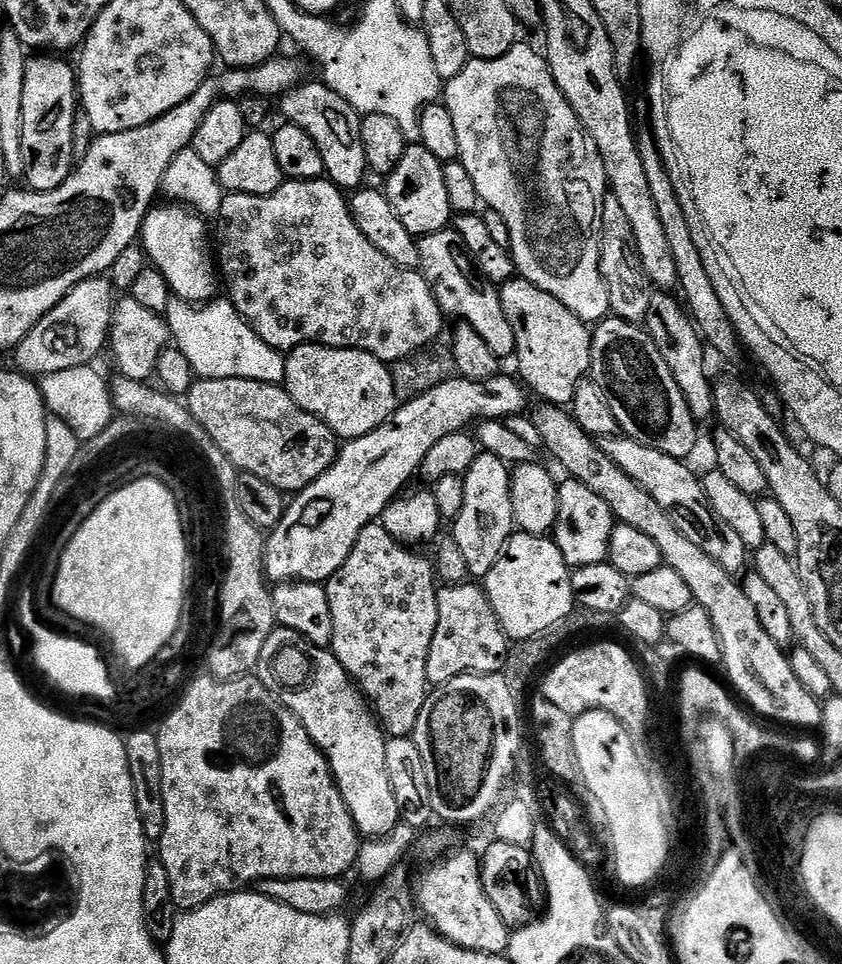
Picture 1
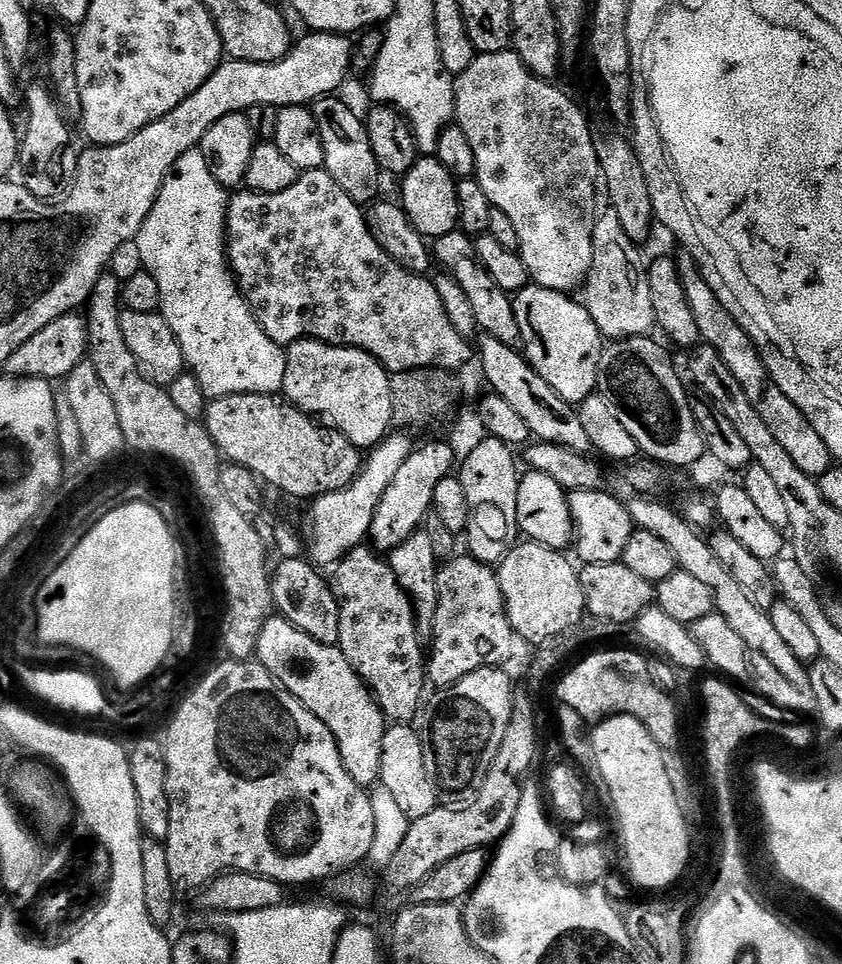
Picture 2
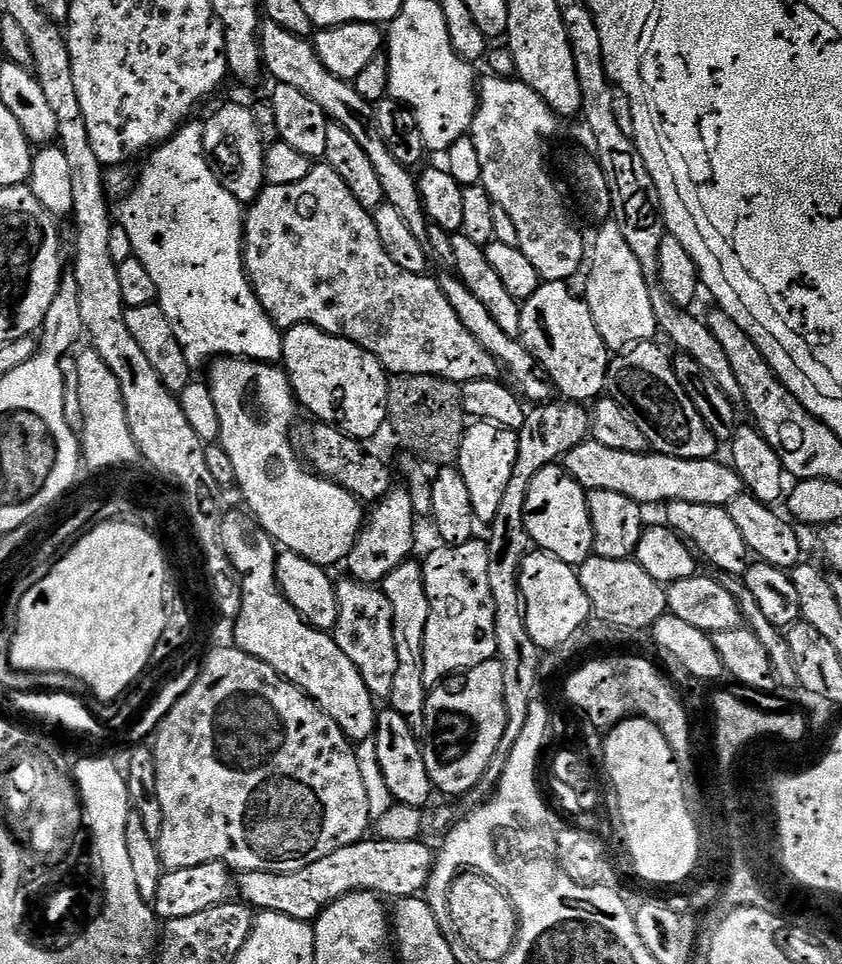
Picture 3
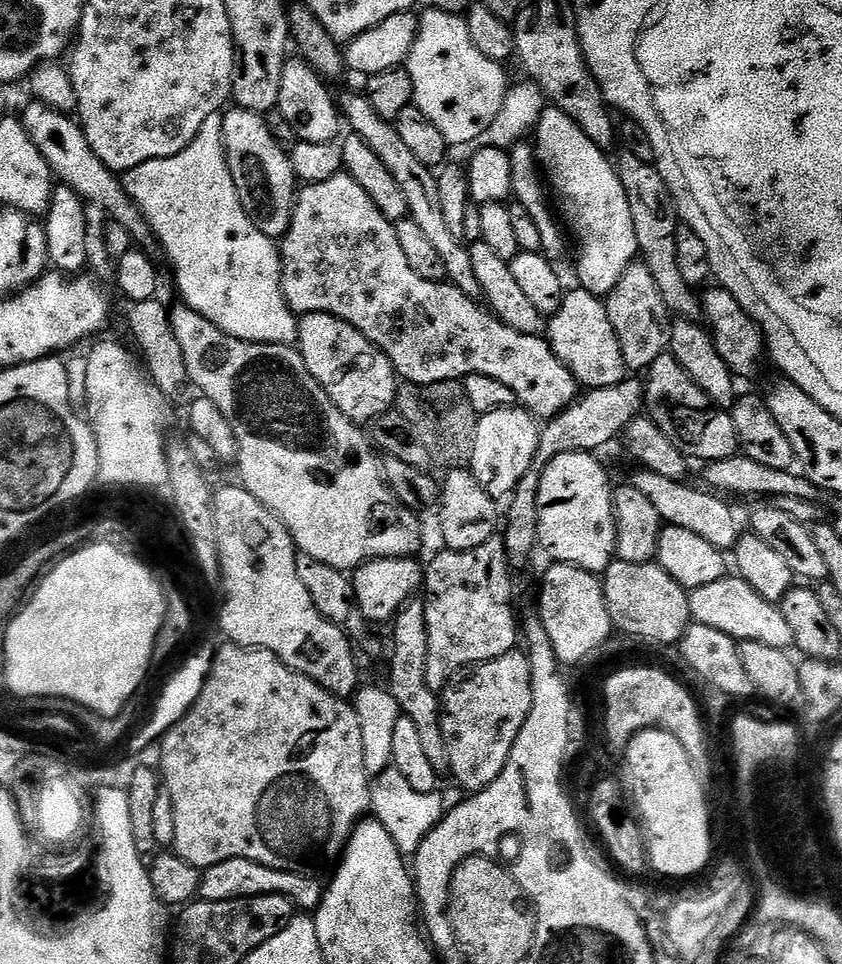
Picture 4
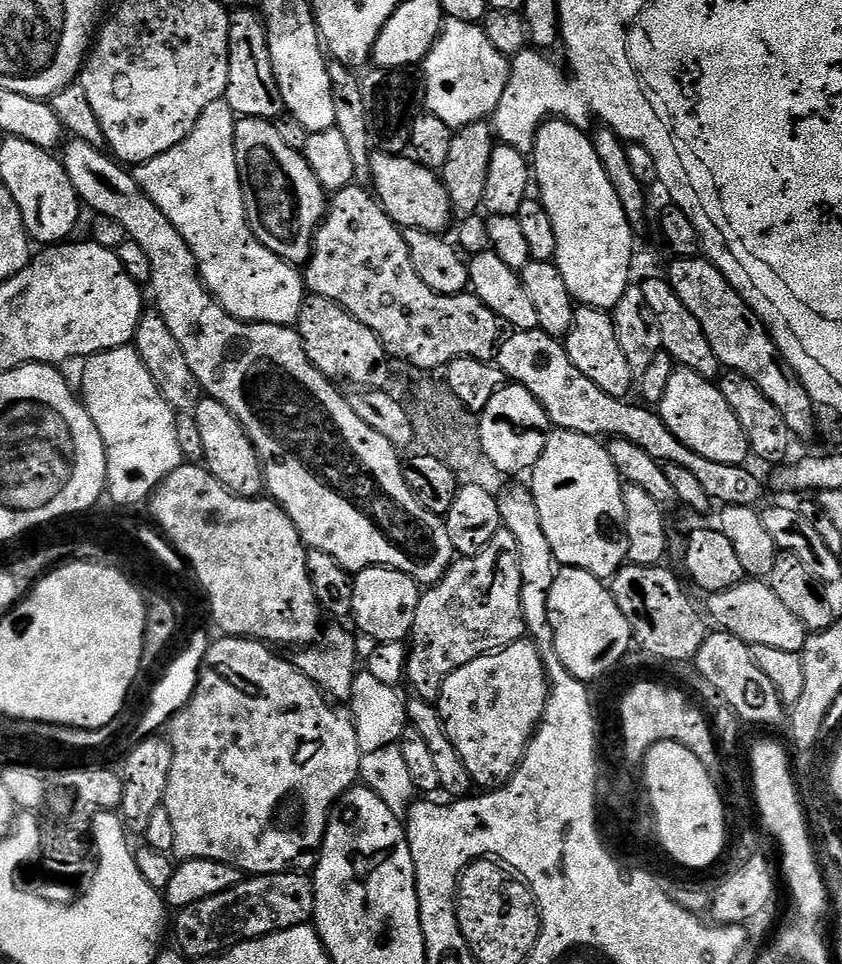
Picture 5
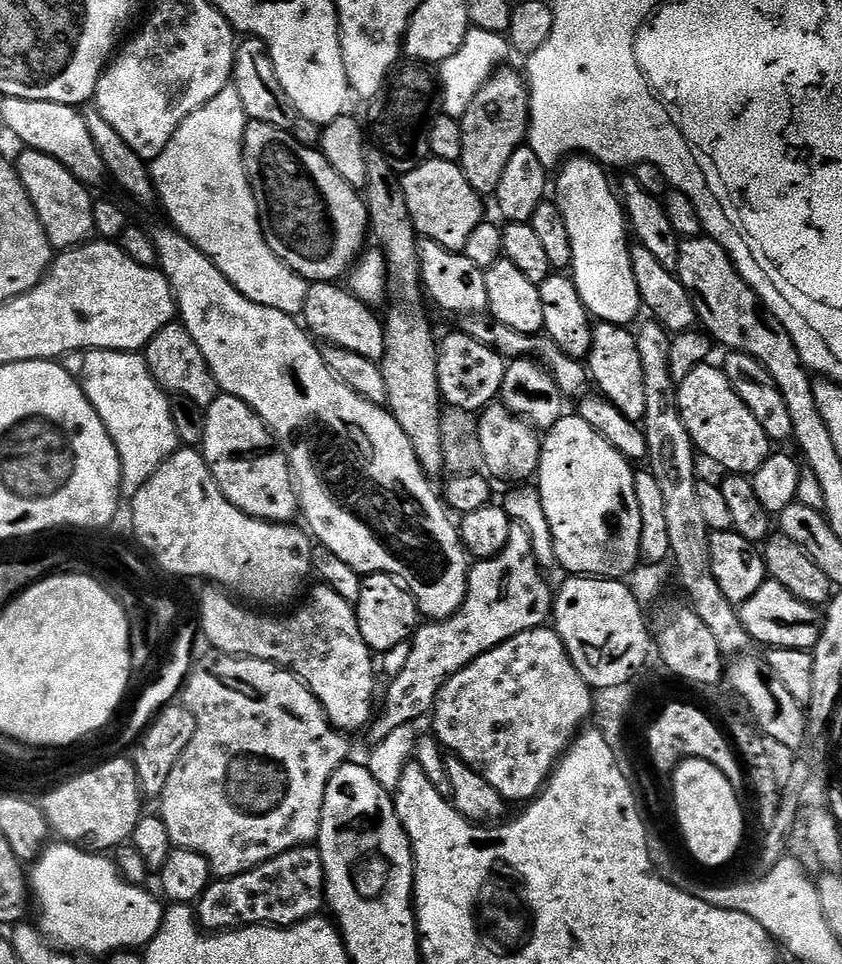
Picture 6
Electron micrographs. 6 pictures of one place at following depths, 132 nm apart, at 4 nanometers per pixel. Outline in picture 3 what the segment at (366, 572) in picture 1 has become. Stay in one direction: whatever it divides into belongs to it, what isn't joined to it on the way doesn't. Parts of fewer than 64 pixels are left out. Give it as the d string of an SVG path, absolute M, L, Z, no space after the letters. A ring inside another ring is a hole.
M337 579L336 597L340 613L334 629L334 635L342 654L358 666L358 674L362 674L362 682L372 691L377 701L387 701L394 690L394 682L398 674L398 650L394 642L394 610L386 598L383 587L364 584L360 580Z

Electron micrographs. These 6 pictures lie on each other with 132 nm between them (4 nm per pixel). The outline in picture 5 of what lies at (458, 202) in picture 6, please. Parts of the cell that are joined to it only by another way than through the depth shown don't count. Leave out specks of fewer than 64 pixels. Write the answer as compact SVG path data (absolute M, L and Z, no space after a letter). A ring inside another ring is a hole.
M379 150L372 154L371 183L376 183L374 195L384 208L385 214L397 228L422 230L437 234L447 233L448 223L454 217L454 209L447 186L433 169L421 164L411 155L395 156Z

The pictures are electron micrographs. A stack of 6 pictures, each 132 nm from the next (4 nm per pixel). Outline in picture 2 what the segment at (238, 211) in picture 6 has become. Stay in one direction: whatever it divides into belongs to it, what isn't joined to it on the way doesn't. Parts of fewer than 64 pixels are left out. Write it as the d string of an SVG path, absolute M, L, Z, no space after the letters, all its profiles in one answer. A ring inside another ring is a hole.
M189 150L176 160L158 198L136 235L138 250L142 250L144 271L154 274L160 291L160 312L170 322L170 330L182 346L185 365L198 378L205 397L253 392L274 396L283 393L286 378L287 351L276 344L256 321L252 308L244 300L230 271L226 255L229 193L210 174L210 166L199 150Z

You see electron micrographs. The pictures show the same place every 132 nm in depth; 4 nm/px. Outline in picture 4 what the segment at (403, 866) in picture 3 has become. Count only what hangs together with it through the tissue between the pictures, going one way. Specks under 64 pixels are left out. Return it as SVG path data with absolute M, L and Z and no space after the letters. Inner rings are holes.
M226 858L226 862L218 862L201 871L198 896L206 902L230 902L238 898L250 898L262 894L282 894L289 896L297 909L315 910L319 908L325 890L325 885L319 884L316 878L315 875L302 872L274 870L270 866L250 862L250 858Z

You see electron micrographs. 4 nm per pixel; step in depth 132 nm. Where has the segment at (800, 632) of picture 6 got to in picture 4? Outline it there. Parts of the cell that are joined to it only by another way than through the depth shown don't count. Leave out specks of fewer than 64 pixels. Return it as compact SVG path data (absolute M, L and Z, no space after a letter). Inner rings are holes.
M728 574L723 580L710 582L710 586L691 589L688 601L695 623L714 626L714 630L732 636L738 642L753 640L785 650L793 647L790 626L779 607L762 598L762 594L741 580L739 575Z

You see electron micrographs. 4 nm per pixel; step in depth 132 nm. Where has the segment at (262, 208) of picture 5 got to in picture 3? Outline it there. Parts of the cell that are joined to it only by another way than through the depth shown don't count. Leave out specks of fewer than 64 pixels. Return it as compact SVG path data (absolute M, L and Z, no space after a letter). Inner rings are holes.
M228 104L220 108L204 125L204 155L208 163L220 177L222 186L234 194L241 205L251 205L253 200L260 197L260 191L266 187L264 179L264 150L265 143L258 134L258 125L254 122L251 107L243 108L240 104Z

